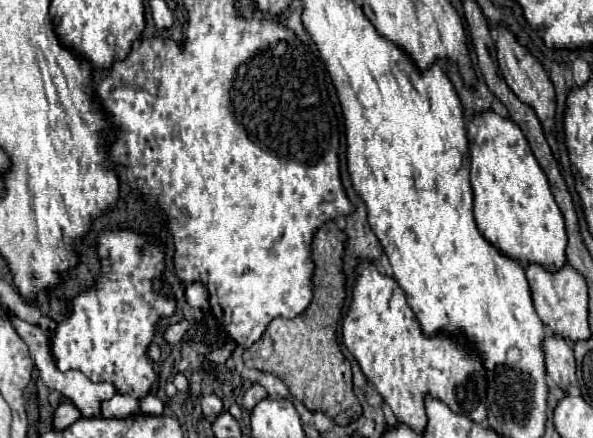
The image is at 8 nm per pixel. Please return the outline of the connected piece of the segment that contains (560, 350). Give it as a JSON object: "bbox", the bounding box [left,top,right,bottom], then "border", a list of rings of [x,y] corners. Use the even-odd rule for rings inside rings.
{"bbox":[542,335,576,387],"border":[[[546,335],[542,341],[546,373],[558,385],[564,387],[568,383],[576,383],[576,363],[572,345],[564,337]]]}

